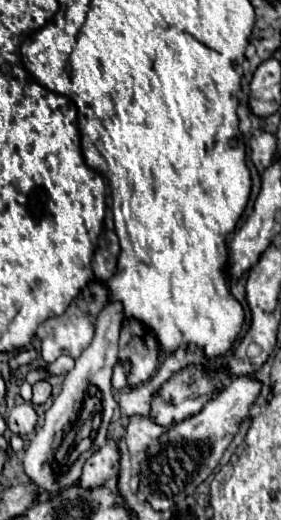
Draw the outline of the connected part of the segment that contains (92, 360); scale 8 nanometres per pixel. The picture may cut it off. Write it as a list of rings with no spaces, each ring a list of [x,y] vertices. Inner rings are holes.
[[[110,301],[96,319],[96,335],[90,347],[76,359],[74,369],[66,375],[62,391],[46,411],[42,431],[34,435],[24,455],[24,473],[40,493],[58,495],[62,489],[80,481],[82,467],[106,443],[106,429],[112,419],[116,401],[112,397],[112,369],[118,357],[118,335],[124,319],[122,303]]]

